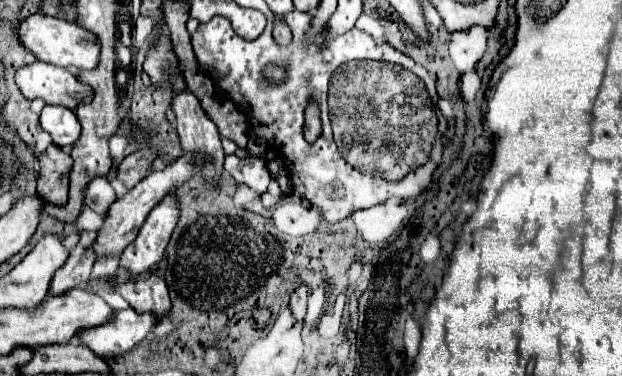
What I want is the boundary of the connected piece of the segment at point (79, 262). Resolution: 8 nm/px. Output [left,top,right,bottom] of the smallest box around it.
[50,232,98,296]

